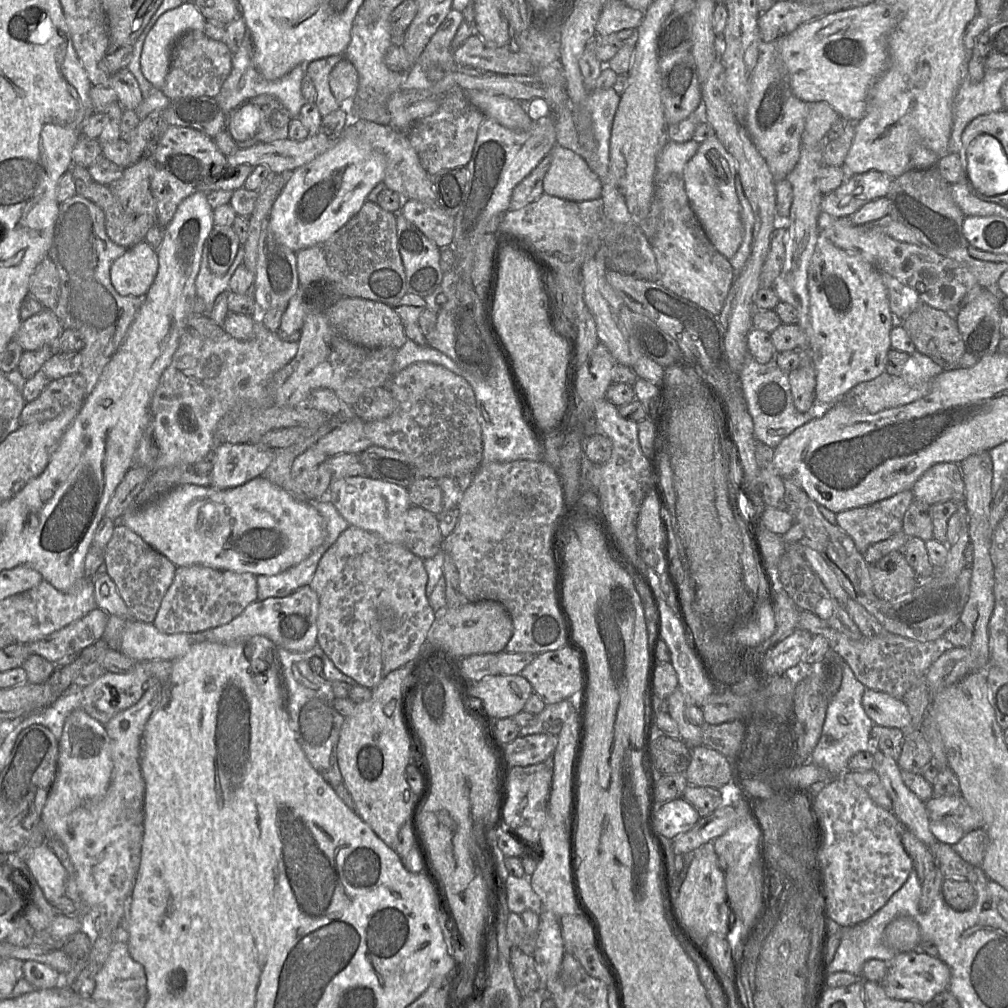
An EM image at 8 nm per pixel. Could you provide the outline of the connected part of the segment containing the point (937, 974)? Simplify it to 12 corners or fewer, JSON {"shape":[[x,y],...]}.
{"shape":[[920,950],[898,952],[880,983],[891,998],[925,1004],[951,970]]}

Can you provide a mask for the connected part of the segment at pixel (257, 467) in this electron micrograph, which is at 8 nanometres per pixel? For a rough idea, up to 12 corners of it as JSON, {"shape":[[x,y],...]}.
{"shape":[[219,444],[210,486],[231,489],[260,476],[275,449]]}

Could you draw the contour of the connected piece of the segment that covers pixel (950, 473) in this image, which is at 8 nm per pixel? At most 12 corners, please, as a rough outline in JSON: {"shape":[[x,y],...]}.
{"shape":[[939,463],[912,488],[914,500],[964,505],[960,465]]}

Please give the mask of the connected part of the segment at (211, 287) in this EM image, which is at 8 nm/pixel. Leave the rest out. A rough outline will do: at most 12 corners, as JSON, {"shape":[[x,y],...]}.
{"shape":[[203,245],[196,295],[211,319],[215,299],[228,290],[229,282],[245,254],[240,245],[227,273],[217,276],[208,265],[208,245]]}

